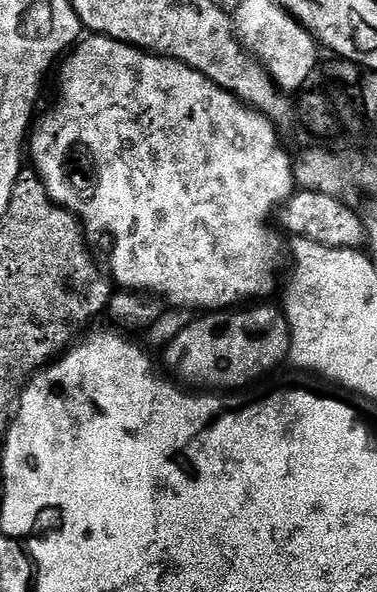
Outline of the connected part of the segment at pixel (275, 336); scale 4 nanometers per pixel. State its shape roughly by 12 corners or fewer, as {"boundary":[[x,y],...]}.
{"boundary":[[273,303],[209,311],[164,346],[197,391],[241,391],[289,356]]}

